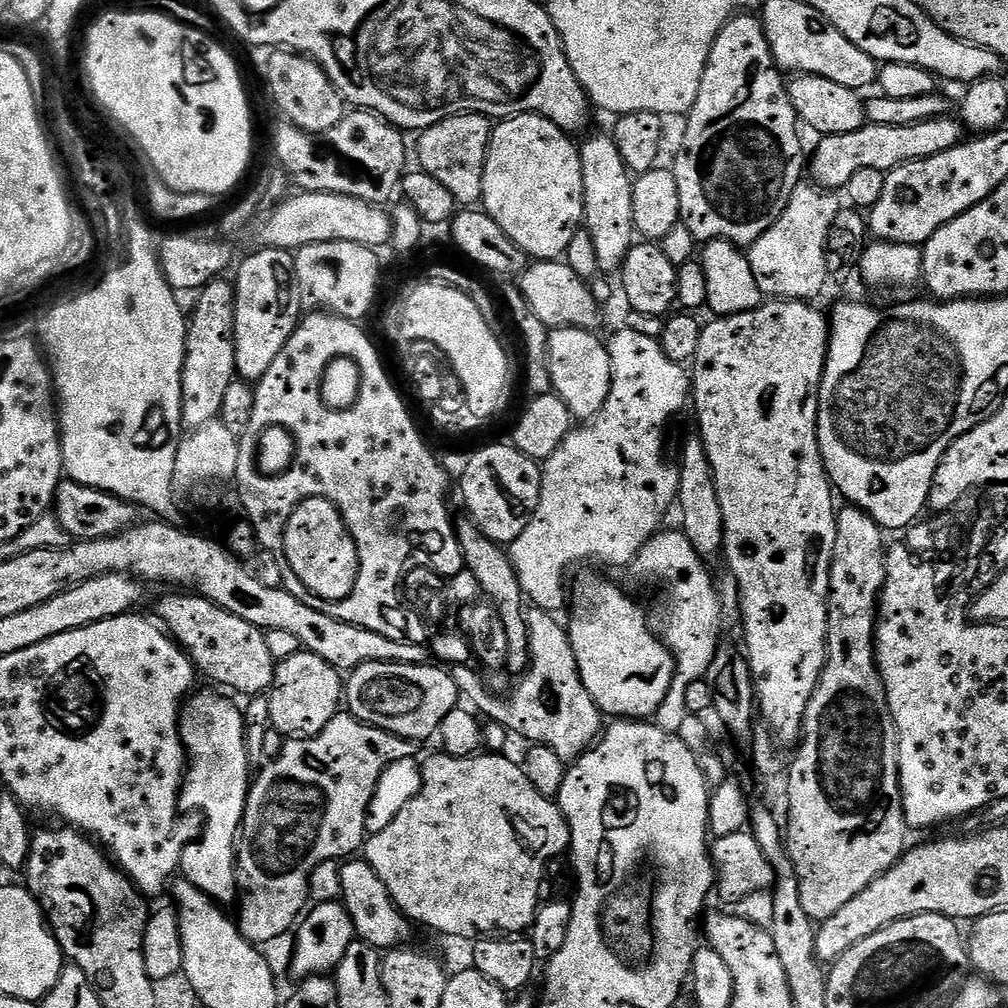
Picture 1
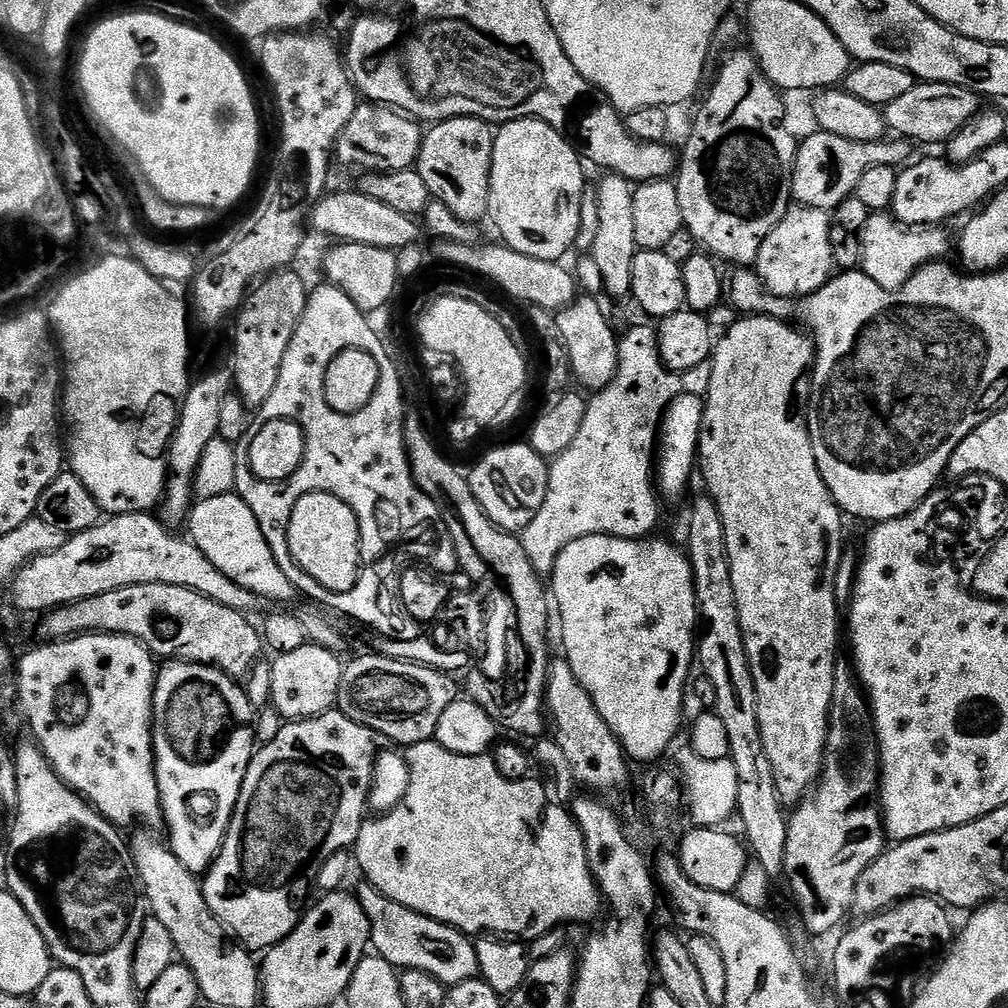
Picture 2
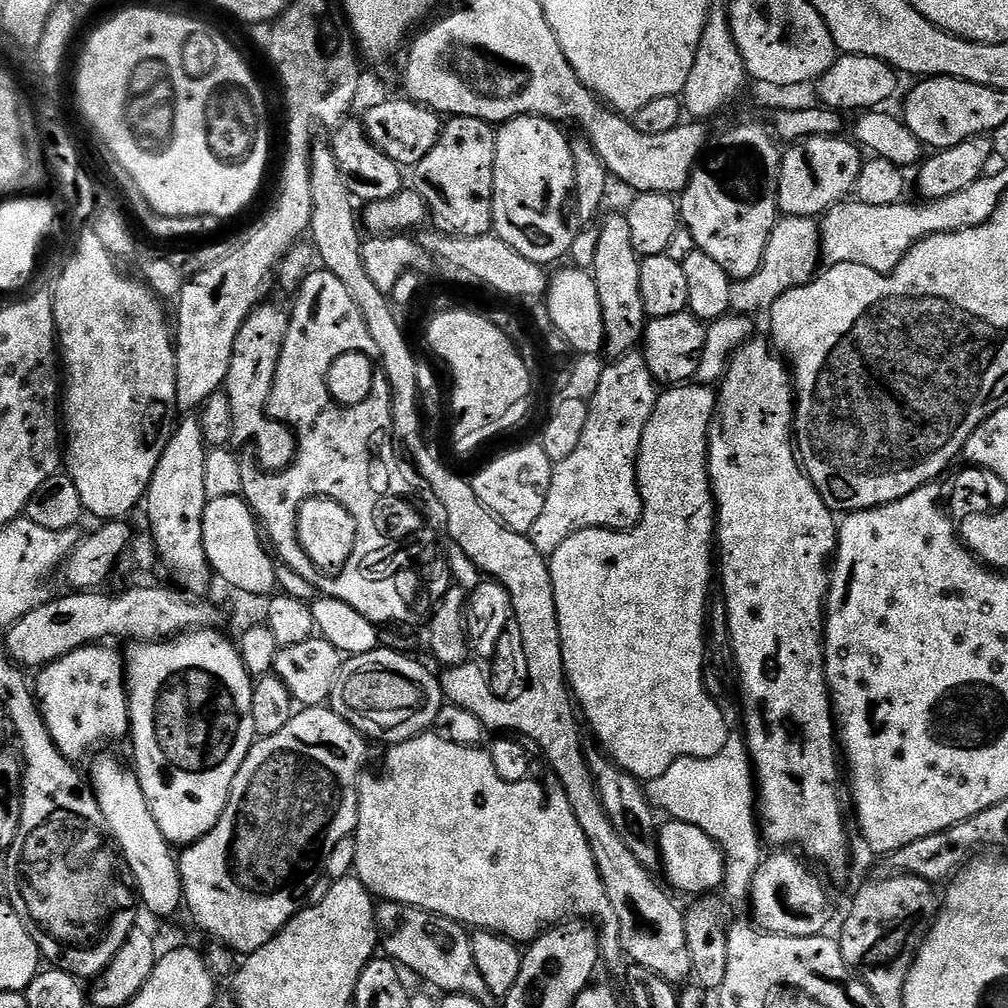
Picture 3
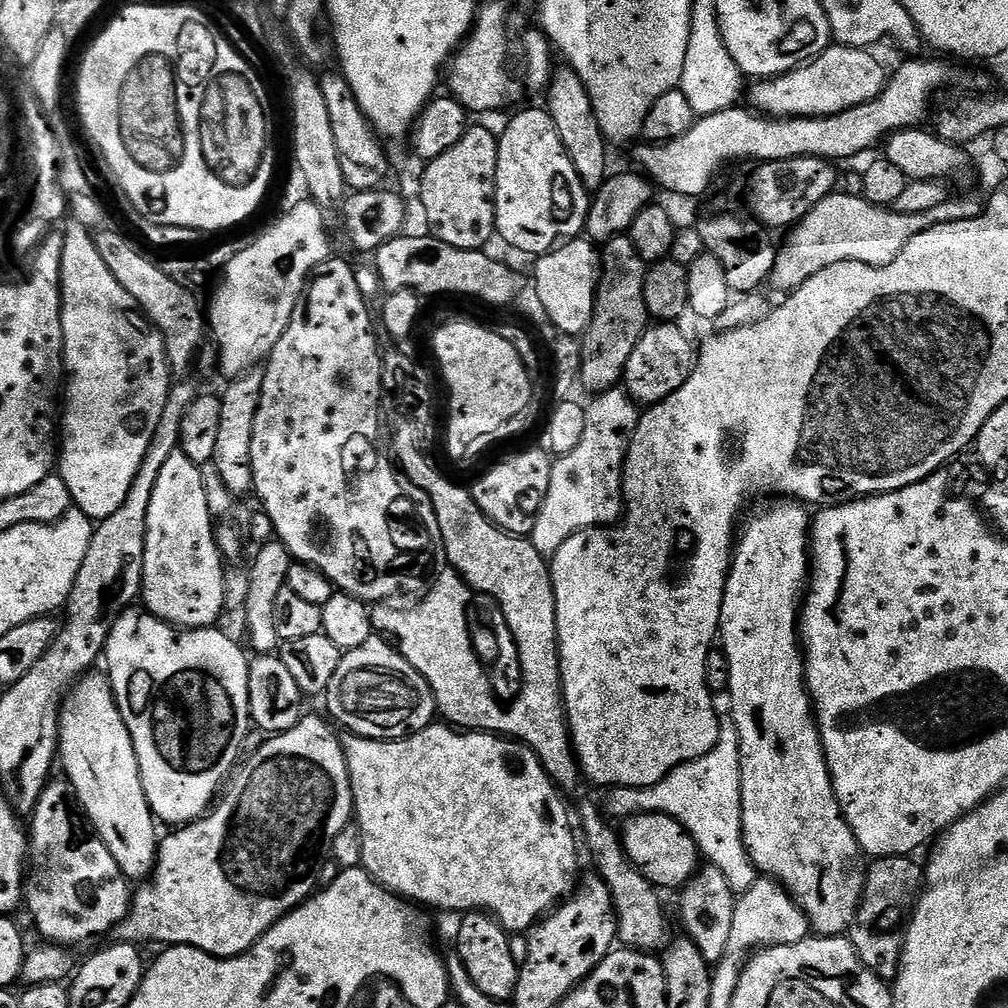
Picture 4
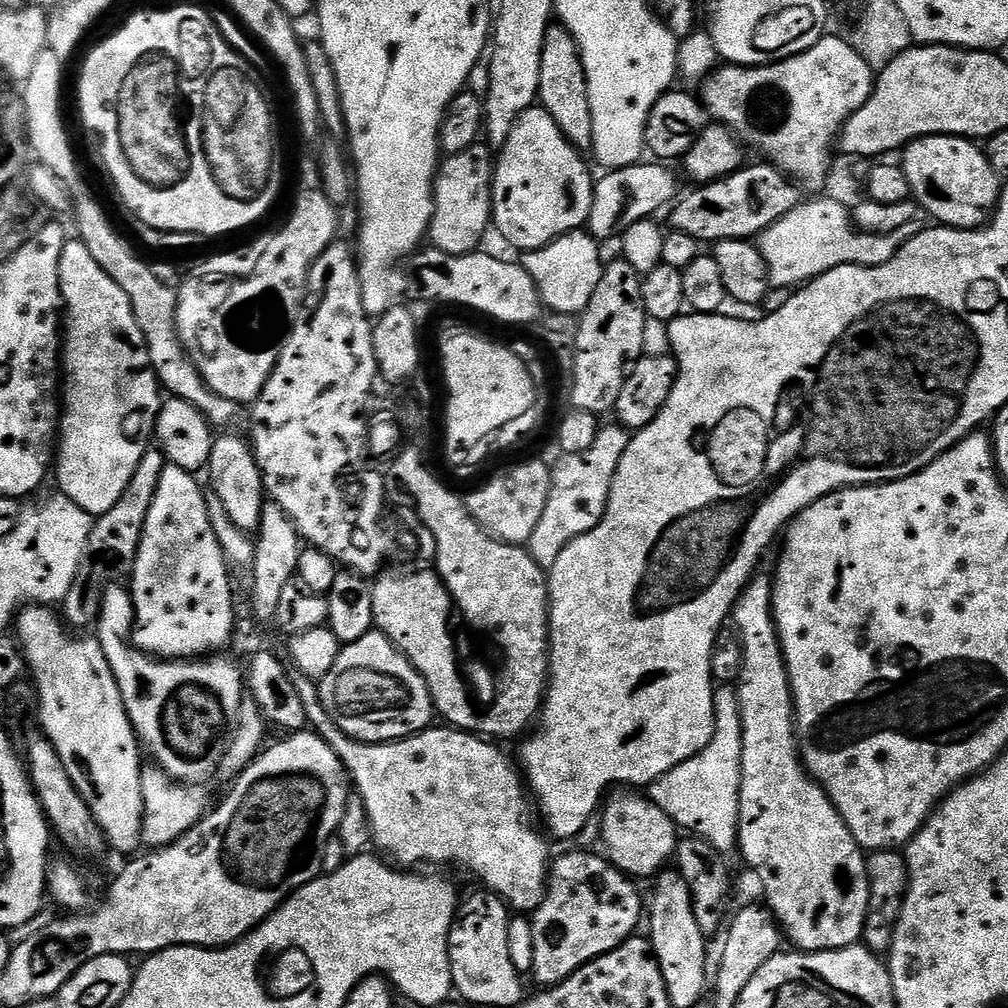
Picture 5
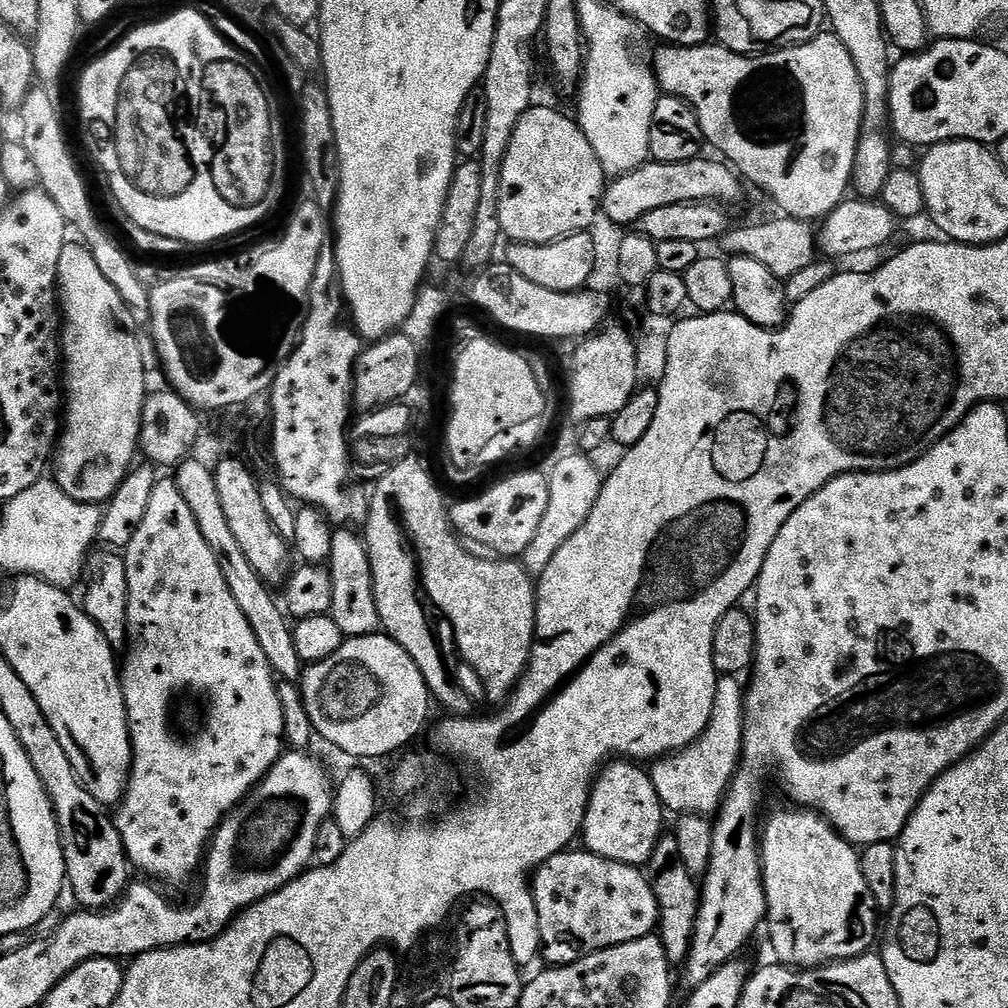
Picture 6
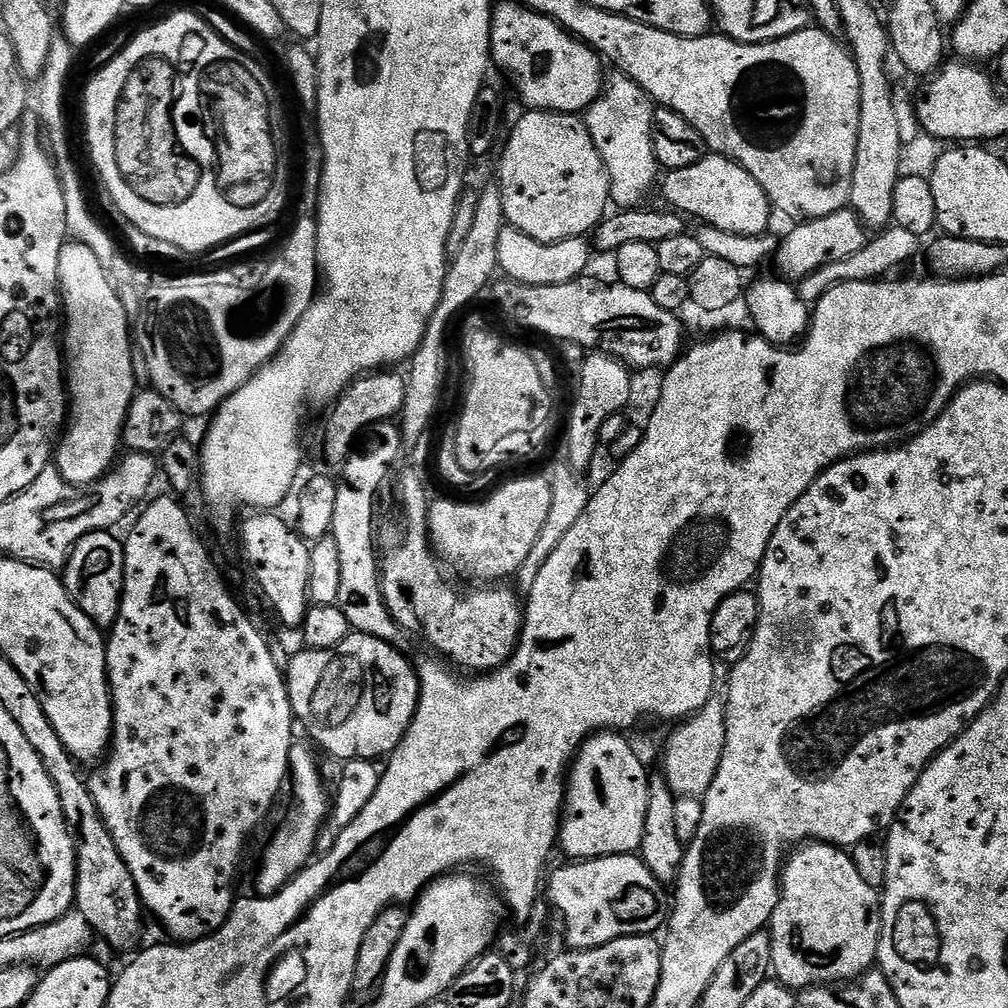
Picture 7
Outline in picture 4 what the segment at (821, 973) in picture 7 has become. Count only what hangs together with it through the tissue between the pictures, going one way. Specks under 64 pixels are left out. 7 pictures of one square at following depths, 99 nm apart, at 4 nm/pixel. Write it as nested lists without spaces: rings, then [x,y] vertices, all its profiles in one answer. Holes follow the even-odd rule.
[[[776,502],[773,508],[760,512],[748,524],[748,529],[739,533],[734,544],[732,568],[728,572],[726,590],[722,598],[722,614],[720,615],[719,643],[722,645],[724,657],[730,666],[730,686],[726,693],[732,699],[730,719],[736,723],[740,739],[740,789],[742,790],[742,830],[744,845],[748,856],[752,859],[757,873],[771,878],[782,885],[792,896],[792,901],[808,916],[811,931],[816,936],[842,936],[851,929],[856,911],[860,909],[860,899],[864,893],[864,873],[866,856],[860,851],[860,844],[854,838],[850,826],[840,809],[838,798],[834,794],[832,775],[826,762],[826,754],[822,746],[820,728],[816,725],[816,714],[812,711],[812,698],[808,695],[808,682],[804,679],[804,654],[800,638],[800,613],[806,589],[810,583],[810,512],[800,502]]]

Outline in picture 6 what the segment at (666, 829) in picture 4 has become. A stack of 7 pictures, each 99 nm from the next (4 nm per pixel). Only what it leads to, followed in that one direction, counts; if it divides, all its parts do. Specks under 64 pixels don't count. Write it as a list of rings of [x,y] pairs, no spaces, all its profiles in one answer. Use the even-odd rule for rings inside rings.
[[[616,758],[600,769],[596,783],[592,785],[592,797],[588,799],[582,829],[583,847],[595,856],[644,866],[654,854],[654,846],[665,831],[666,809],[660,803],[658,790],[654,790],[651,775],[640,768],[643,767],[627,759]]]

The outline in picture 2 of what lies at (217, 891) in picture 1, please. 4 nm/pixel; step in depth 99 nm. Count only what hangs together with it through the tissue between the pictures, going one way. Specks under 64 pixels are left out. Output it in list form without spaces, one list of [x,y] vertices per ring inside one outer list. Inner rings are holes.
[[[187,660],[168,662],[156,673],[154,698],[152,699],[152,749],[156,755],[156,781],[160,791],[160,805],[164,811],[164,824],[168,828],[167,843],[172,852],[193,874],[203,874],[212,865],[212,859],[220,853],[228,823],[242,782],[246,778],[248,764],[257,747],[254,731],[254,709],[247,691],[240,688],[233,677],[209,664],[189,664]],[[196,800],[209,800],[212,813],[205,820],[195,816]]]

